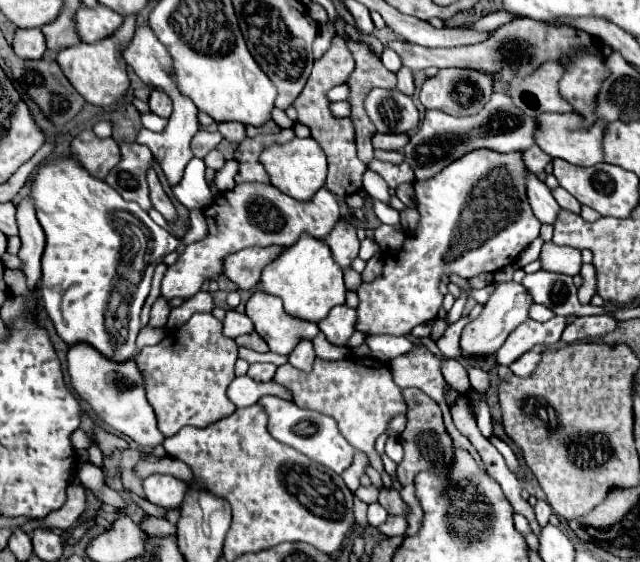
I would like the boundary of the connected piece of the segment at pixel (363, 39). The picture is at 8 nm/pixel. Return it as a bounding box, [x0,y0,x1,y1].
[293,24,383,197]

